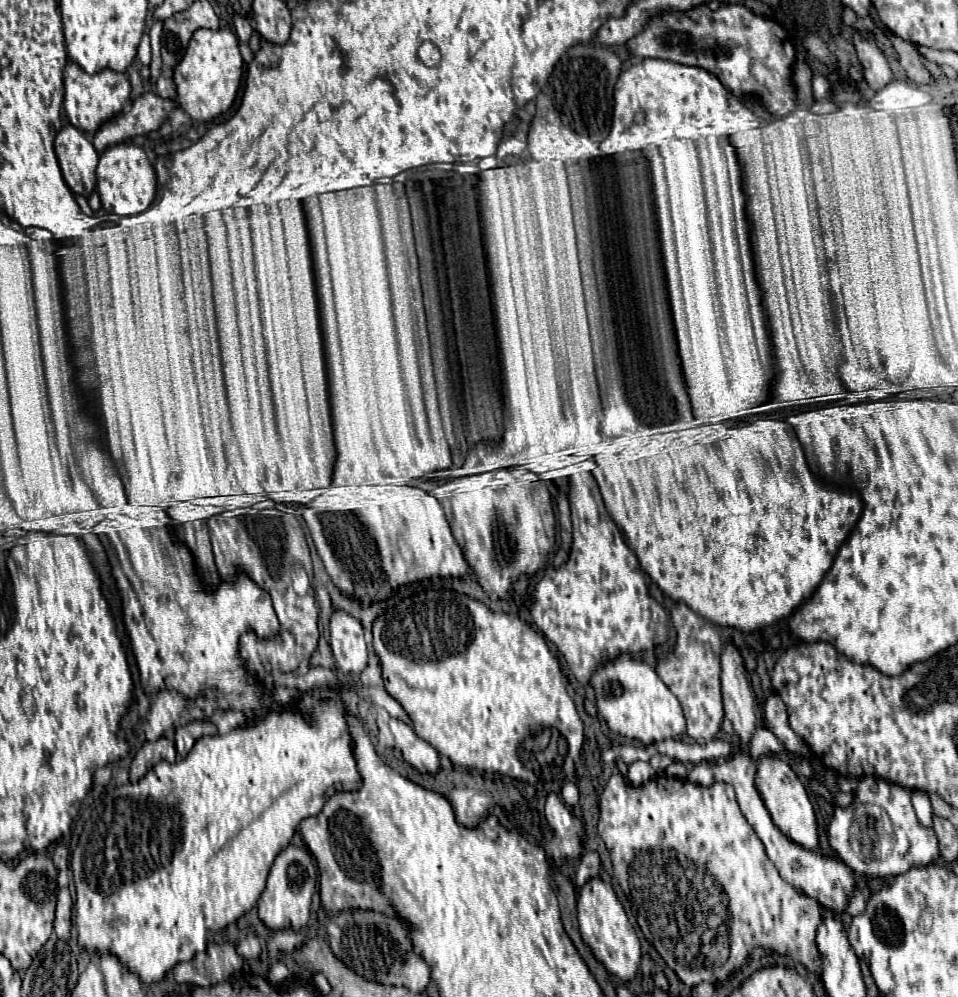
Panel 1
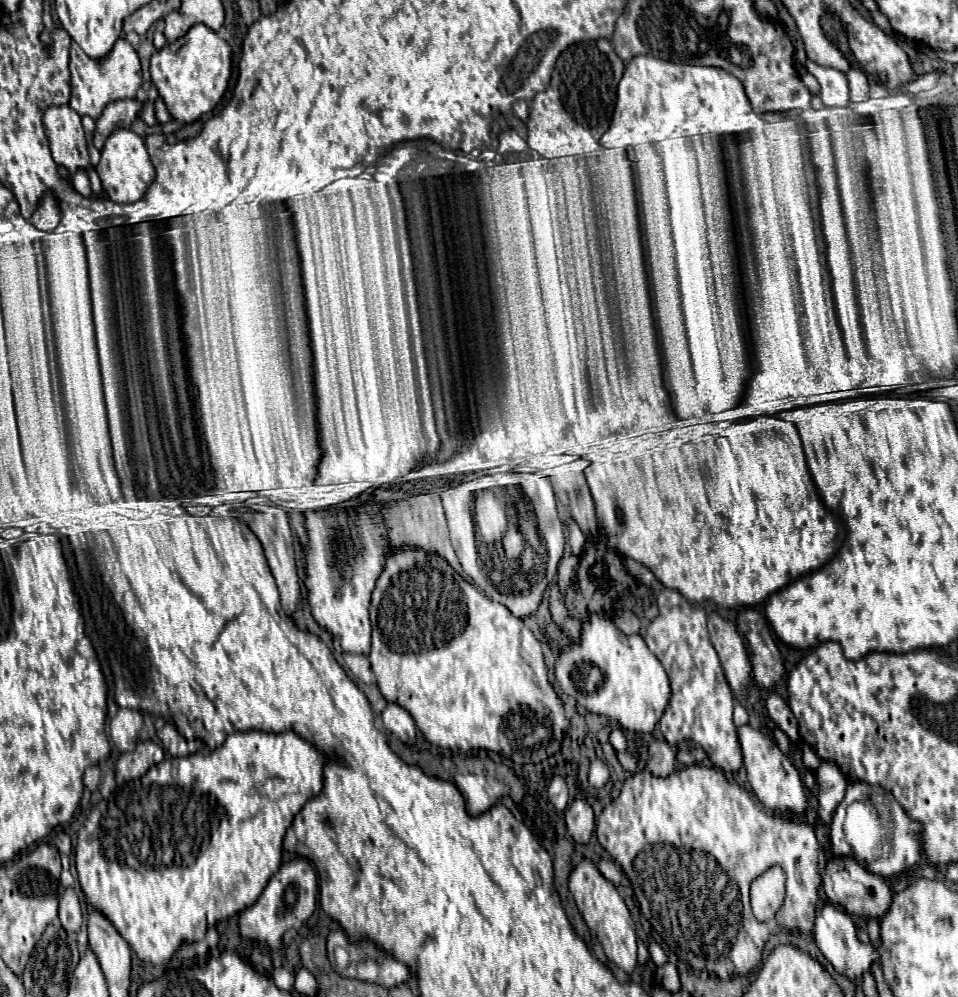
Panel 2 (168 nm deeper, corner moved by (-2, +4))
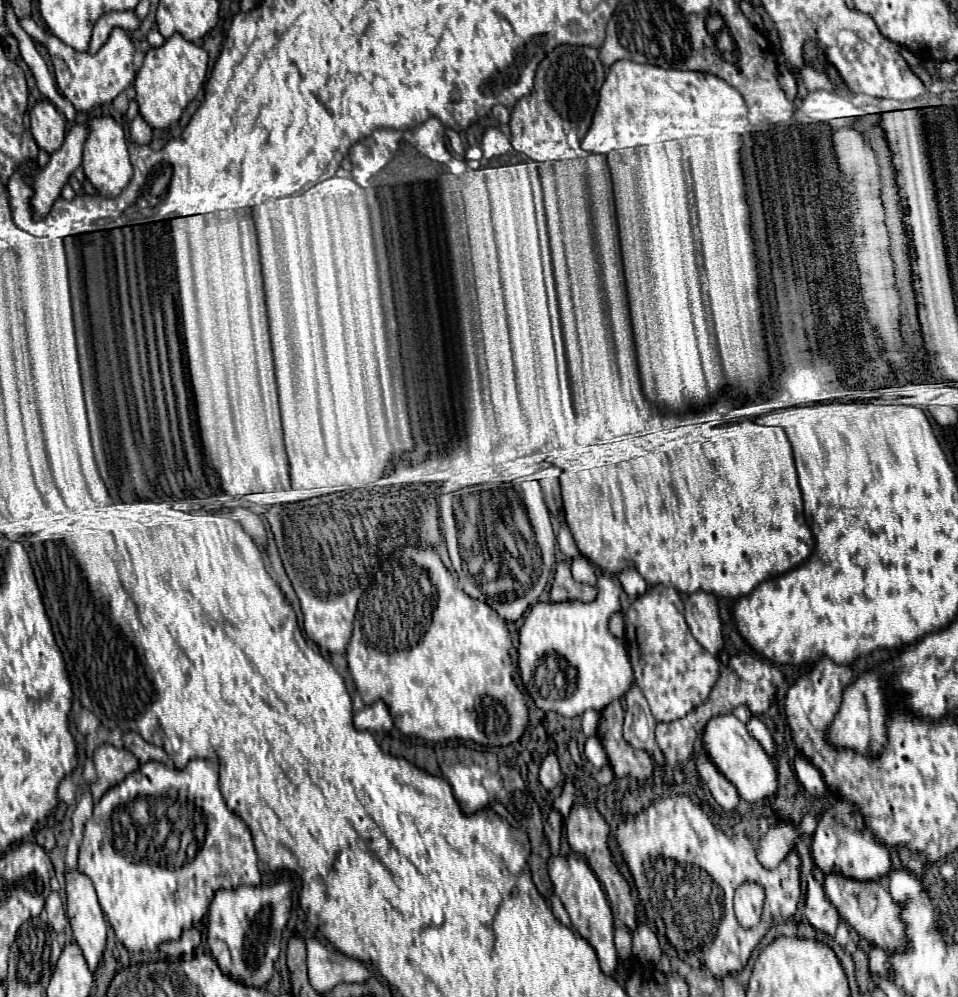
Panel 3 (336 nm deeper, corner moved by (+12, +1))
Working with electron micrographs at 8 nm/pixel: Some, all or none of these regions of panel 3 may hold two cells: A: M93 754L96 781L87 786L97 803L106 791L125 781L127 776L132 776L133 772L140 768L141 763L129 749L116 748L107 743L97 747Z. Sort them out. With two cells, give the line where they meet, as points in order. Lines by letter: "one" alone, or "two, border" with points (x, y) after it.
A: one

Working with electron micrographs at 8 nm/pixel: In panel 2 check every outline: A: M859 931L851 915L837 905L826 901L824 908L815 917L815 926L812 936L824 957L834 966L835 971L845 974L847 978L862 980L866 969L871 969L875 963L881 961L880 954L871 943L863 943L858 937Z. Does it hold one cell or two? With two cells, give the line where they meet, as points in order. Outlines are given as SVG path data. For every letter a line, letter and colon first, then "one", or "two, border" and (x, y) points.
A: one

